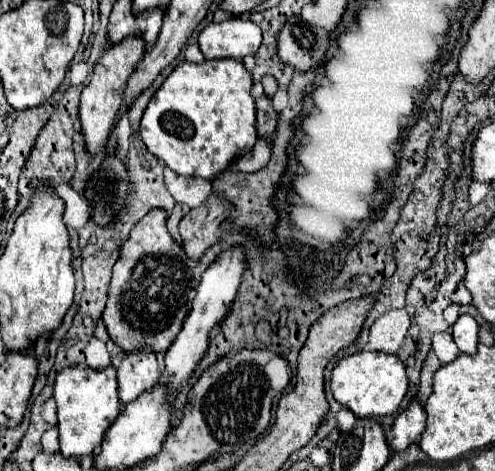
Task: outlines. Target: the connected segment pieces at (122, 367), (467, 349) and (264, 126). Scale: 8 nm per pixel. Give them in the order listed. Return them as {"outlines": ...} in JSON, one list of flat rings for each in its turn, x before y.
{"outlines":[[[139,347,139,351,125,353,123,361,117,367,117,381,121,405,127,405,143,391,159,383,159,365,155,351,151,351,149,347]],[[461,315,453,325,453,339,461,353,475,355,479,343,479,325,471,315]],[[265,95,261,99,257,99,255,109,257,109,257,125,255,125,257,127,257,137,263,137,271,145,275,125,277,125,277,111,273,109,271,99,267,99]]]}

